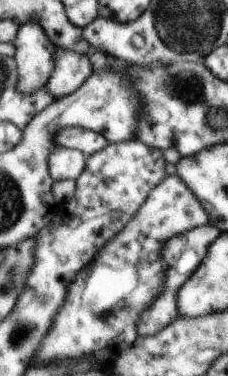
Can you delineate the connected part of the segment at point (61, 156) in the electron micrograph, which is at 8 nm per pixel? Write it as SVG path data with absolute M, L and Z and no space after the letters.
M57 147L49 156L49 172L53 180L77 180L84 173L88 158L81 150Z

